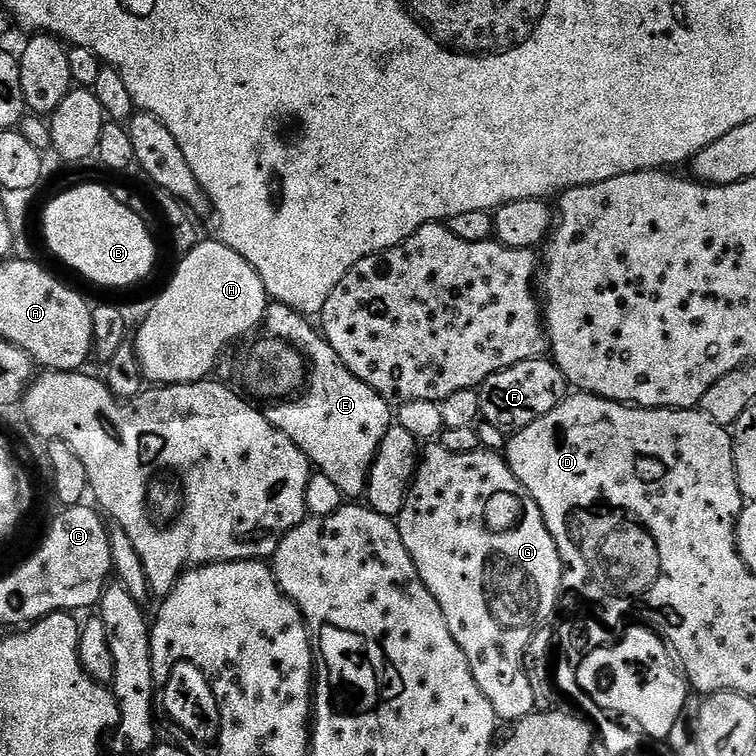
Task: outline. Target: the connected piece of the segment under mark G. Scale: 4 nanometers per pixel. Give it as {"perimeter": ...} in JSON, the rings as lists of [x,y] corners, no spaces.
{"perimeter":[[[432,442],[423,449],[419,457],[419,467],[408,489],[408,496],[405,498],[405,505],[396,520],[396,529],[402,534],[402,542],[430,594],[438,602],[442,614],[446,618],[446,626],[450,626],[450,634],[454,634],[454,642],[462,646],[462,654],[466,654],[466,662],[470,662],[470,670],[474,674],[474,682],[478,682],[478,690],[490,698],[490,706],[494,706],[497,717],[501,721],[512,720],[519,722],[526,717],[533,715],[536,707],[534,692],[531,689],[527,674],[524,673],[524,652],[530,646],[532,636],[537,629],[545,622],[551,621],[552,611],[557,611],[560,603],[560,583],[564,573],[564,564],[558,554],[558,546],[542,518],[542,510],[538,510],[538,502],[522,486],[520,479],[510,470],[507,459],[503,455],[492,450],[481,450],[470,454],[454,454],[443,448],[439,442]]]}

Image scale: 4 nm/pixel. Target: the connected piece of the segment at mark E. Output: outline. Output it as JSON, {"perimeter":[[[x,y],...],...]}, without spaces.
{"perimeter":[[[269,303],[263,327],[267,335],[278,336],[300,349],[308,367],[302,394],[273,403],[266,412],[268,421],[308,456],[315,471],[335,482],[345,498],[363,497],[368,491],[368,476],[380,443],[394,424],[393,405],[366,386],[362,378],[350,374],[346,362],[334,354],[334,346],[301,312],[285,304]]]}

